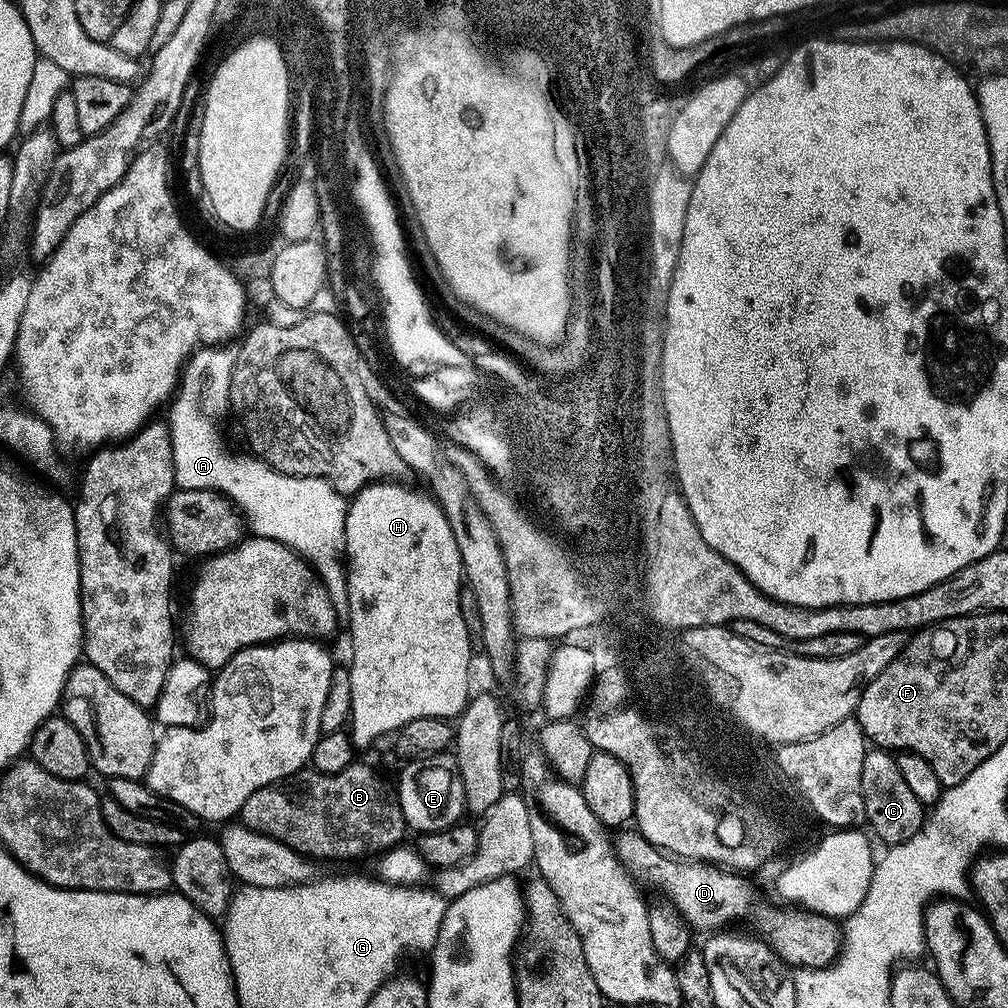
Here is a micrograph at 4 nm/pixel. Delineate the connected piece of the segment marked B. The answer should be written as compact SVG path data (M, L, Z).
M354 762L349 769L336 775L325 775L316 769L306 768L286 781L263 788L246 802L242 823L250 831L276 839L313 862L364 860L367 856L376 858L401 847L405 843L404 832L409 831L395 789L391 789L370 767L360 762Z

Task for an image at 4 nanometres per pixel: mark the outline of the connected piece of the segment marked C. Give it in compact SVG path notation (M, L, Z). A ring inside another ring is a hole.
M887 750L869 751L862 766L862 794L864 795L864 815L866 824L876 831L875 839L881 840L884 846L895 846L910 842L923 830L926 823L926 805L918 802L918 794L906 786L902 778L897 759Z

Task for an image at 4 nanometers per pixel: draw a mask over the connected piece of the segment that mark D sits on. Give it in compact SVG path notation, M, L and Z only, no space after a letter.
M632 830L632 832L628 832L624 835L622 835L619 840L617 838L616 840L616 849L617 849L617 855L620 858L620 863L624 865L624 867L627 869L628 873L634 880L636 880L637 883L640 883L641 885L644 884L653 884L653 886L664 892L667 896L667 901L672 904L673 908L677 912L680 913L681 916L683 916L684 920L686 923L688 923L689 926L691 926L693 929L699 930L699 928L716 928L712 930L720 930L723 928L720 928L723 926L723 924L728 924L731 922L732 919L735 918L735 916L746 916L748 915L753 906L754 906L754 888L753 886L746 880L743 875L736 876L734 874L730 874L728 872L724 872L720 870L718 867L719 865L710 863L710 862L705 862L705 861L682 861L678 858L671 858L669 855L666 855L665 853L660 852L659 849L653 847L651 843L647 839L645 839L644 836L641 836L640 833L637 831Z

